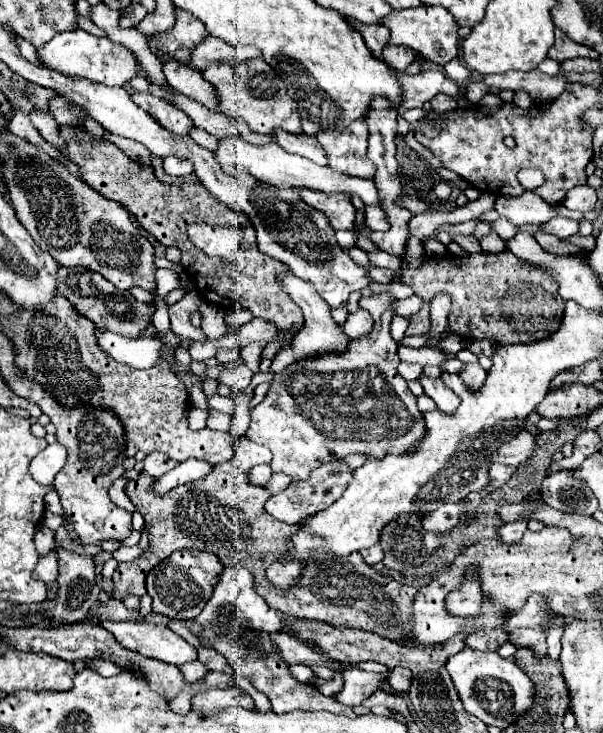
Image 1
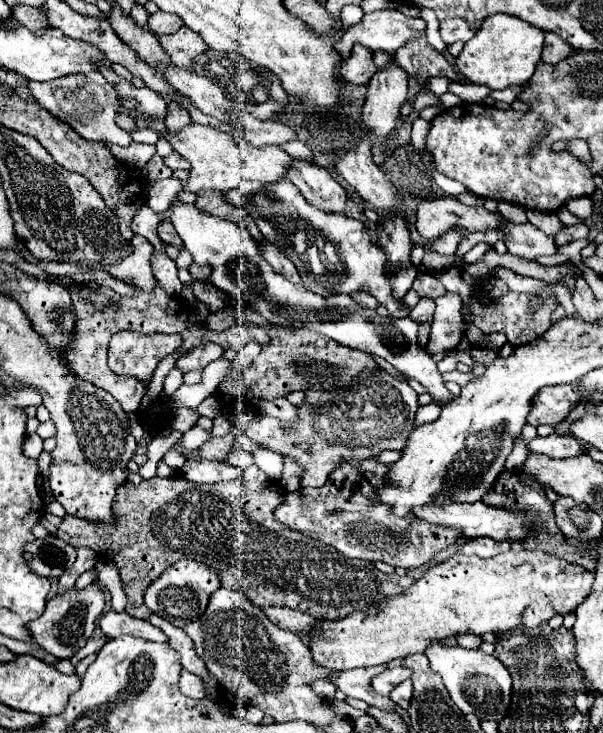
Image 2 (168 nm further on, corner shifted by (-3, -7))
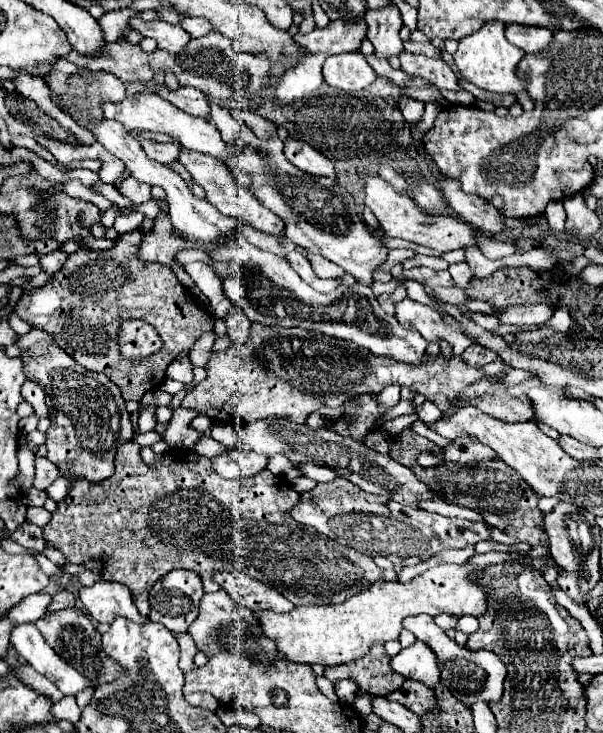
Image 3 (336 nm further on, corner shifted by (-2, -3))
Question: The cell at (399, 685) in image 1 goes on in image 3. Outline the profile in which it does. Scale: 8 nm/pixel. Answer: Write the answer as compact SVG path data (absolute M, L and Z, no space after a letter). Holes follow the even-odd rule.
M406 680L398 690L388 694L388 700L400 702L402 706L416 712L418 716L428 714L428 712L440 712L434 690L418 680Z

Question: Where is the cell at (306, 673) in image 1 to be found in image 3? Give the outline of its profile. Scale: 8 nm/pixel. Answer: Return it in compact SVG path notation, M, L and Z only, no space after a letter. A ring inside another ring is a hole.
M342 680L342 682L334 684L334 686L336 686L336 696L338 696L338 700L342 704L354 704L354 700L360 694L360 688L358 688L358 684L354 680Z

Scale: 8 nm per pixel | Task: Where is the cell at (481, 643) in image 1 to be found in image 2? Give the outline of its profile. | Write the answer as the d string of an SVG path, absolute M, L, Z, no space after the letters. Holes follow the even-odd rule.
M461 634L455 638L457 644L465 650L477 650L481 644L483 644L483 638L481 636L473 636L473 634Z

